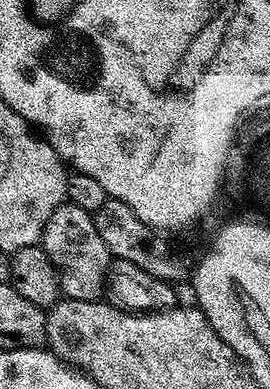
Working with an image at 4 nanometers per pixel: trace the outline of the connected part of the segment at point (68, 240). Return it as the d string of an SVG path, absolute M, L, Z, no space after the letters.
M68 203L59 206L47 219L47 227L43 227L40 246L47 251L47 259L57 272L57 278L61 284L61 292L71 301L96 301L105 293L105 277L109 273L111 260L103 239L99 239L99 231L93 222L93 214L83 211L83 207L75 207Z

